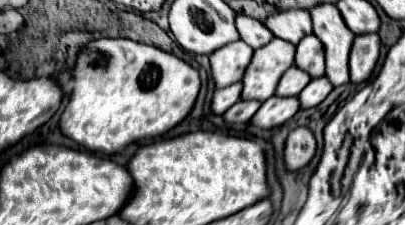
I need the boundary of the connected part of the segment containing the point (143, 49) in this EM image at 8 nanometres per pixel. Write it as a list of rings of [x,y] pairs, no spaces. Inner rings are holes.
[[[98,38],[90,40],[76,54],[72,70],[72,92],[64,114],[60,116],[60,132],[90,152],[114,154],[130,142],[152,138],[168,132],[182,122],[194,106],[200,90],[198,72],[178,56],[156,46],[140,44],[130,38]]]

